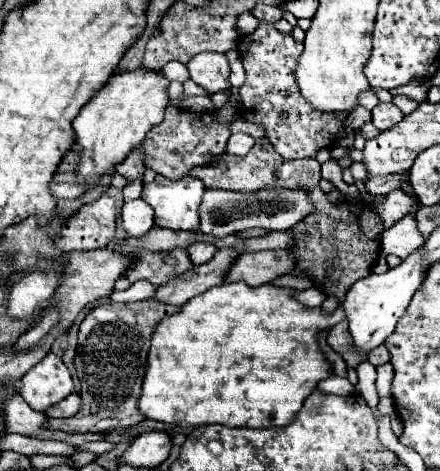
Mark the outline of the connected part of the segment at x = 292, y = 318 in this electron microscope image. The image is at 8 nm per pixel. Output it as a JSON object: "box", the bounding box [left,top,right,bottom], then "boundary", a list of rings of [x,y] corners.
{"box":[139,282,345,426],"boundary":[[[225,282],[223,286],[211,288],[191,298],[183,304],[181,312],[165,318],[157,326],[151,338],[139,410],[145,418],[177,426],[285,426],[295,418],[311,390],[329,378],[333,366],[321,352],[317,338],[321,330],[333,328],[343,318],[345,312],[341,308],[331,314],[325,314],[321,308],[307,308],[293,298],[289,288],[277,288],[273,284],[251,288],[245,282]]]}

